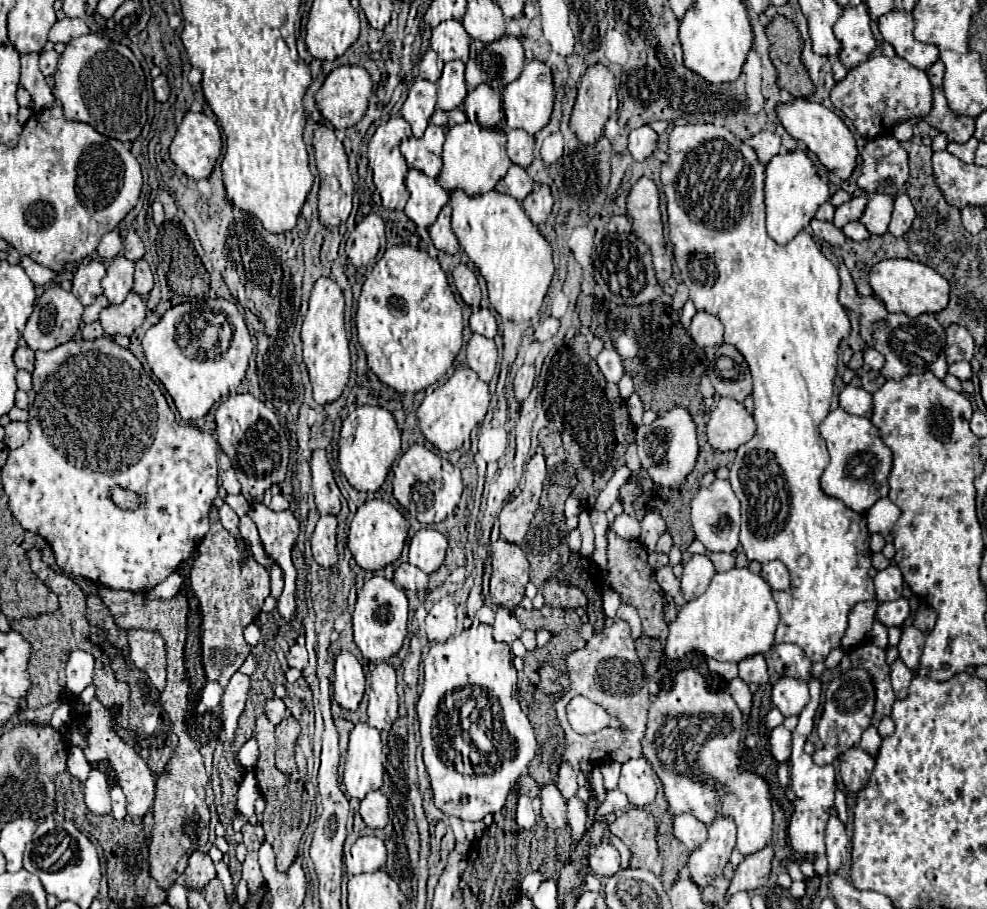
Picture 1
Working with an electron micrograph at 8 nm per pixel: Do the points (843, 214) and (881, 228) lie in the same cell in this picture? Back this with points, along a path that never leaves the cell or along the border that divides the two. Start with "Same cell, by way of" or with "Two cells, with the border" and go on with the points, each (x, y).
Two cells, with the border (860, 220), (861, 216), (863, 215), (863, 212), (865, 212), (866, 205), (868, 204), (868, 198), (866, 195)

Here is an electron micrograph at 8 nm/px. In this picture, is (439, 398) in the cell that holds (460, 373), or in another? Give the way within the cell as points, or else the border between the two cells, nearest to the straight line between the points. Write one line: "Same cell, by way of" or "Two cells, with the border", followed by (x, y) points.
Same cell, by way of (451, 388)

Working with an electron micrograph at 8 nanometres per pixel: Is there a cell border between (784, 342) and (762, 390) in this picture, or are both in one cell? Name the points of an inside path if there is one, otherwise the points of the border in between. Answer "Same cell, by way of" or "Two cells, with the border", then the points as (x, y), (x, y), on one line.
Same cell, by way of (759, 387)

